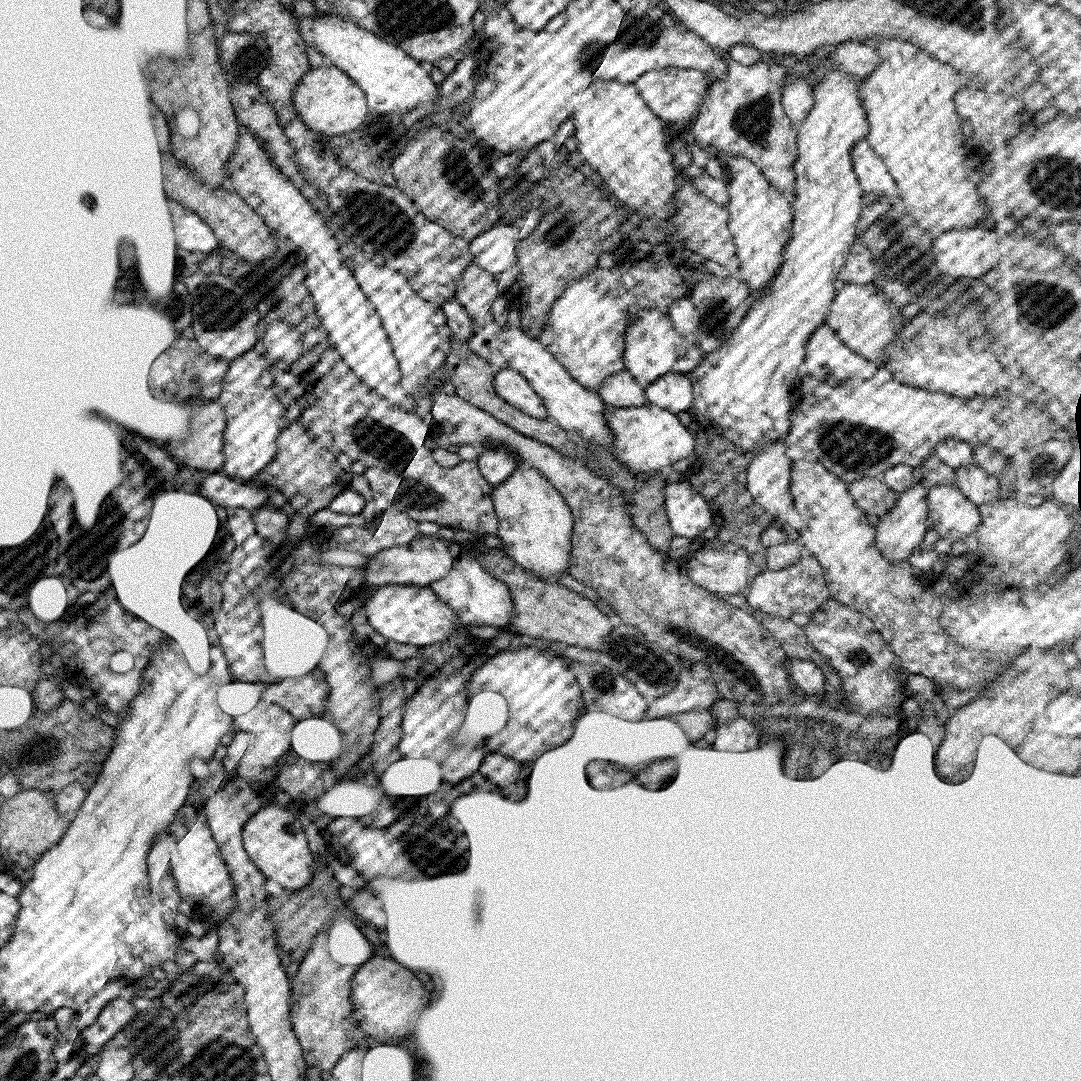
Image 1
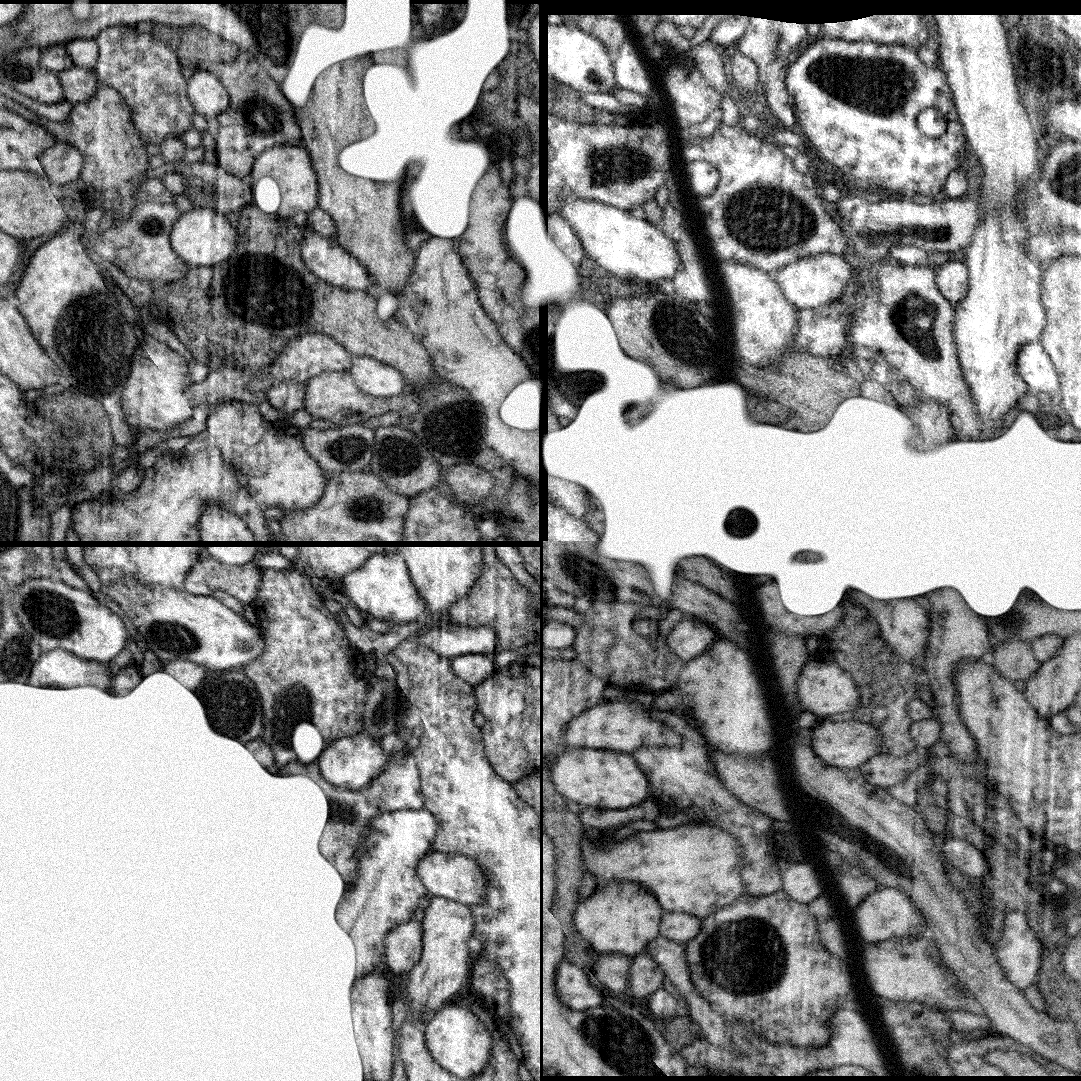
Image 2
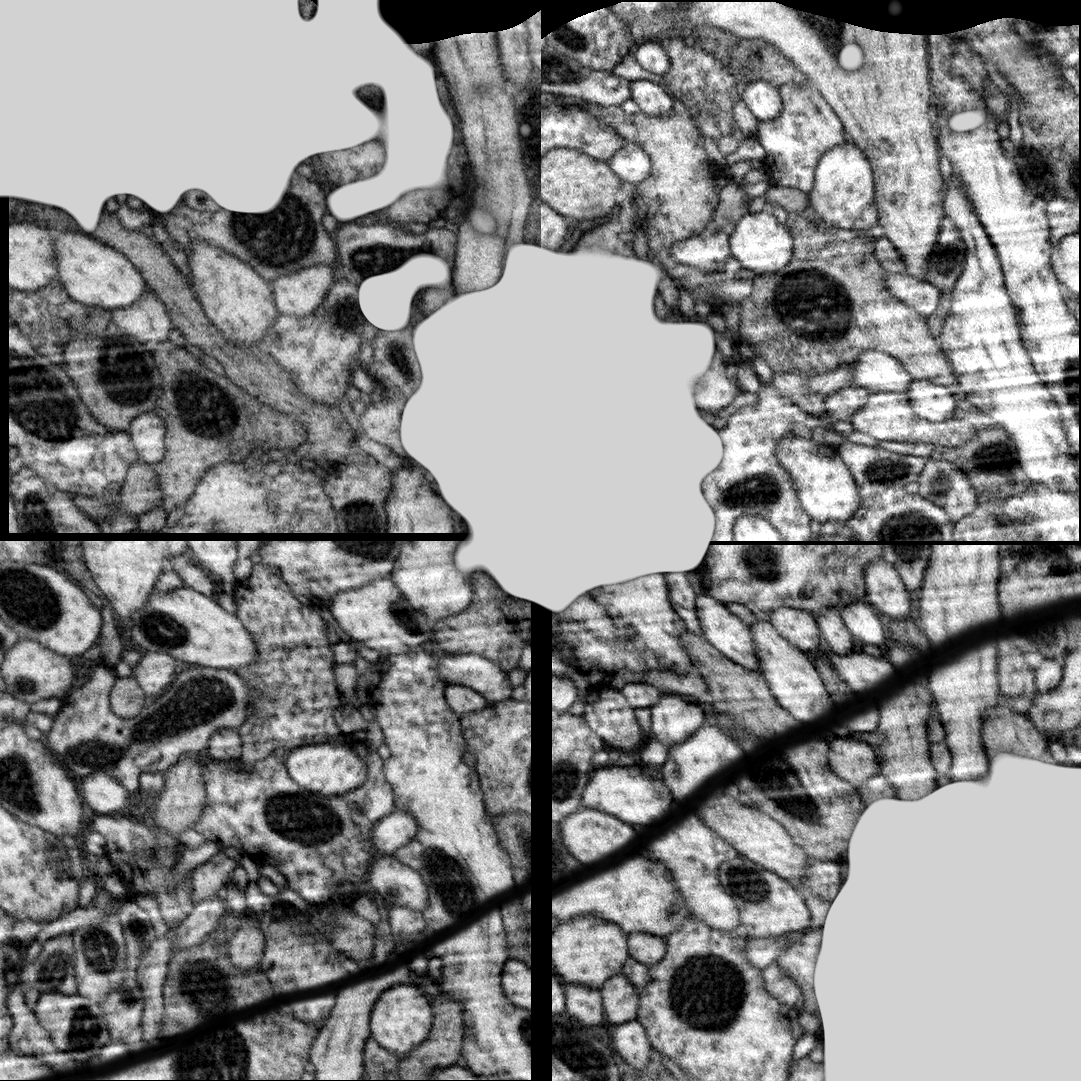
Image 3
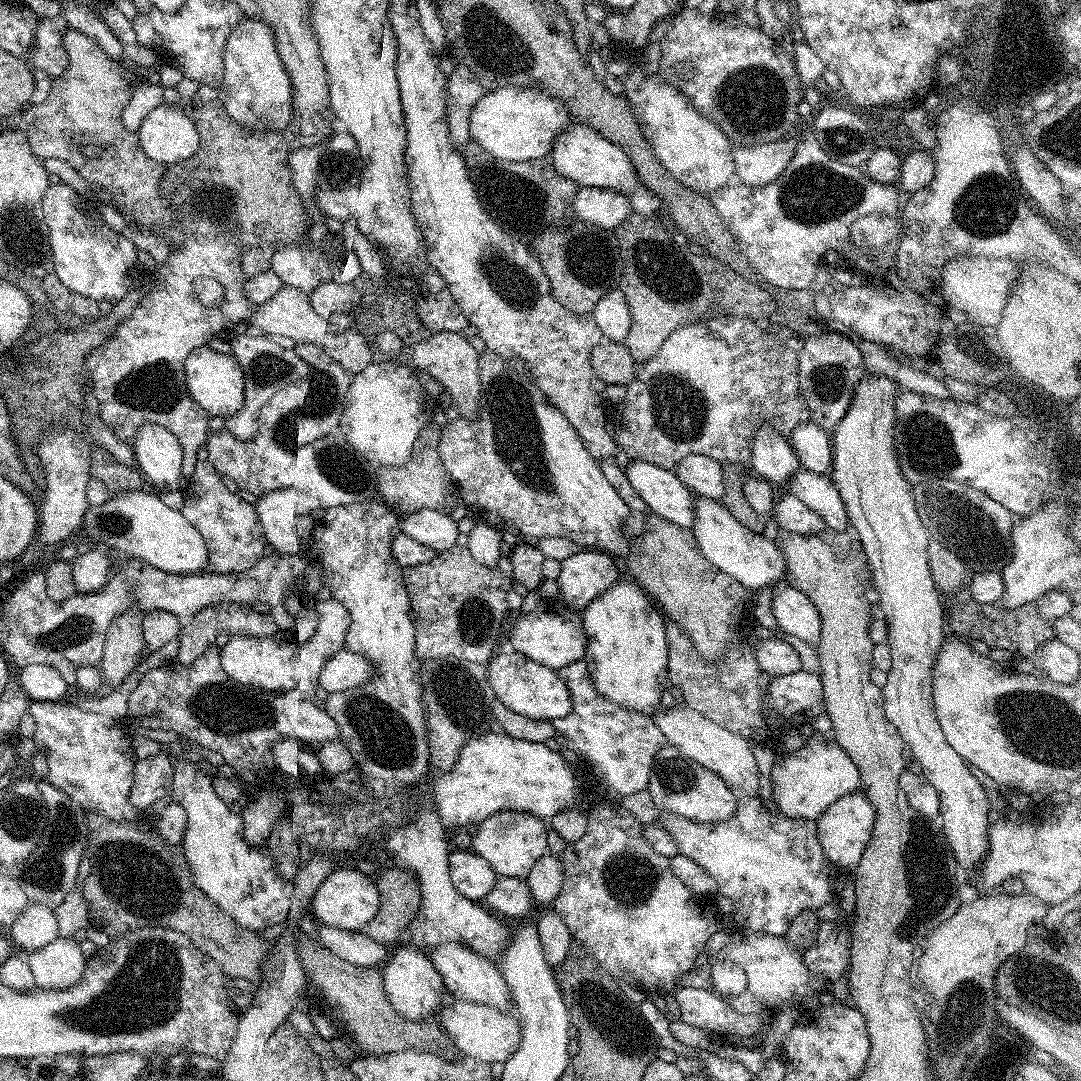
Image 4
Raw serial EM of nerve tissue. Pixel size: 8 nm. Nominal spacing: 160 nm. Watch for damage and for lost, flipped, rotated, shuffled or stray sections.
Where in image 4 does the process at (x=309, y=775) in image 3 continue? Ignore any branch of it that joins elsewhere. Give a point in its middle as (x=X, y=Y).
(x=267, y=663)

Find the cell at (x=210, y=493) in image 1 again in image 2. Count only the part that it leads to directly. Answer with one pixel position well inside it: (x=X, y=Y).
(x=450, y=644)

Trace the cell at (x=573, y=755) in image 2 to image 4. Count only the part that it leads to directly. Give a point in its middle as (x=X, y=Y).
(x=529, y=689)

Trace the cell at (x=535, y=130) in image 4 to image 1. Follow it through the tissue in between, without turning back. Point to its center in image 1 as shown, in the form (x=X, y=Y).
(x=327, y=101)

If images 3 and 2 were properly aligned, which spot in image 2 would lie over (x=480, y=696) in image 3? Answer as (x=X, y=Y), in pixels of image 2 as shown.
(x=503, y=660)

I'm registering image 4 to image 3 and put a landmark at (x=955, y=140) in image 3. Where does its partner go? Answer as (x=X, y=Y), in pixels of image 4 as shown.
(x=357, y=42)

